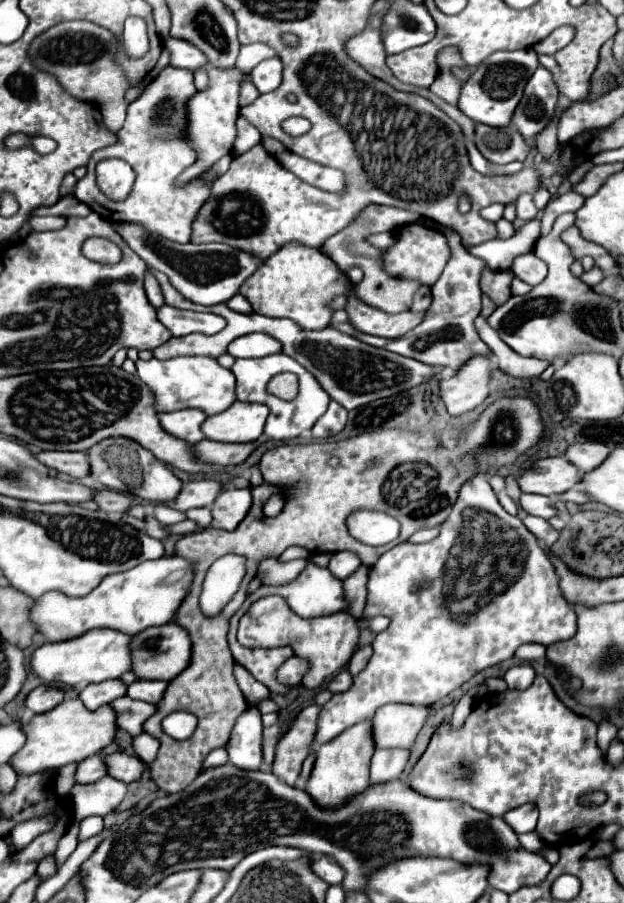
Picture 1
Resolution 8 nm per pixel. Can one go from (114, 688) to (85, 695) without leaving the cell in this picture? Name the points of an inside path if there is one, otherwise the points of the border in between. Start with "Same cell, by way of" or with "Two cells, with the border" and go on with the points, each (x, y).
Same cell, by way of (105, 688)

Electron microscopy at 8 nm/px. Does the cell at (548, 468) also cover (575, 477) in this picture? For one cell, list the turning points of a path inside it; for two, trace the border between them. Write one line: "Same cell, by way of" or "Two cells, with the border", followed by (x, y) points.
Same cell, by way of (560, 475)

